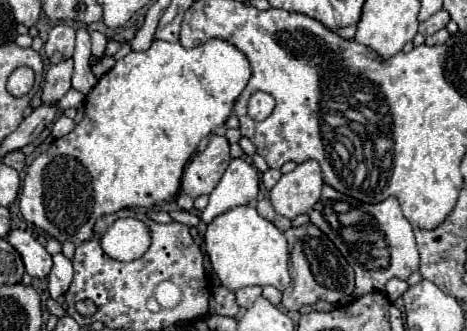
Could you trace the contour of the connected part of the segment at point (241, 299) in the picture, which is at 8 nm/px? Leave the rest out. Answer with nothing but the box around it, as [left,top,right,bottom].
[236,285,262,307]

